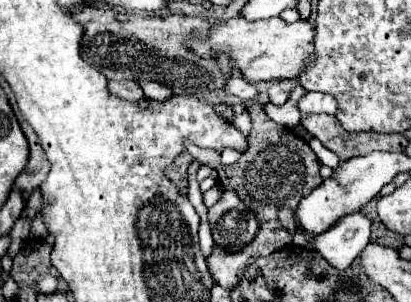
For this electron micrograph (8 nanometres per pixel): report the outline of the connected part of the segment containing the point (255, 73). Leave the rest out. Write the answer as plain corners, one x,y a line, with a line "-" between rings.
241,16
223,22
213,24
209,38
203,40
189,40
189,46
199,56
213,56
223,54
225,50
231,52
231,66
237,68
249,82
261,82
261,80
287,80
287,78
299,78
307,66
309,56
313,54
315,38
315,26
311,26
307,20
297,20
295,24
287,24
281,18
267,18
267,20
241,20

